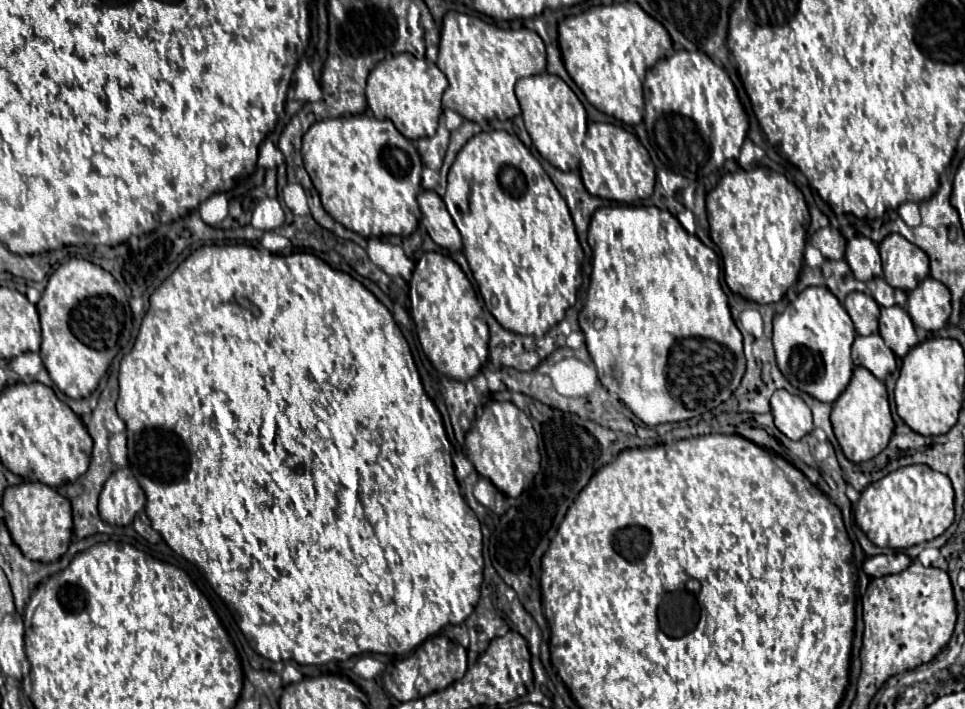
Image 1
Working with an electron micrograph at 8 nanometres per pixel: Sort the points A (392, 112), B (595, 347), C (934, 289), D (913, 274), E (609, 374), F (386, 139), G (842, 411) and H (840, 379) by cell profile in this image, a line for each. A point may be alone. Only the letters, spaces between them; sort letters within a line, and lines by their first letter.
A
B E
C
D
F
G
H

